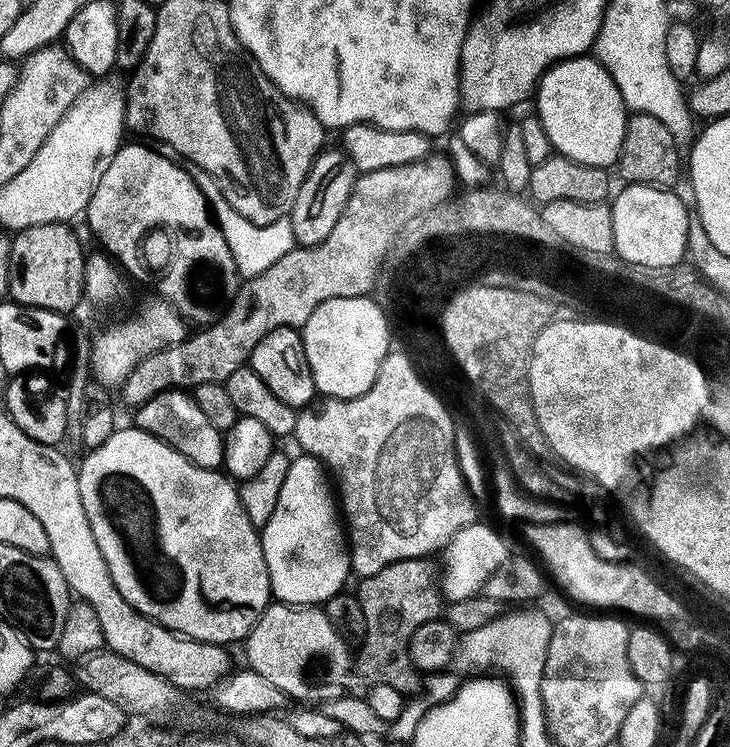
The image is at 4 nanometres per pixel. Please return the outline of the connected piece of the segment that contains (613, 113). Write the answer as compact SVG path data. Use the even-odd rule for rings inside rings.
M591 55L573 56L571 60L561 60L552 65L543 76L534 93L536 100L535 115L539 116L553 149L561 156L569 156L583 164L593 164L599 168L615 165L620 156L622 138L626 122L630 115L624 107L624 99L610 74L602 67L599 60Z

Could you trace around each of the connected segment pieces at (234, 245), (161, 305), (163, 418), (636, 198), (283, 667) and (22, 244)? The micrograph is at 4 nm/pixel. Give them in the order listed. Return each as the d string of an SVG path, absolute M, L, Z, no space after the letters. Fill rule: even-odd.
M184 160L182 167L186 170L186 174L190 174L190 178L194 178L194 186L198 186L198 190L202 190L202 194L207 198L209 209L226 238L226 246L230 248L230 254L234 256L236 271L240 273L241 277L247 278L262 274L270 266L274 266L274 262L278 262L278 258L282 258L282 254L297 247L292 233L291 219L275 220L269 224L250 222L250 218L242 218L242 214L238 214L238 210L234 210L234 206L230 206L230 202L226 202L218 182L214 182L214 178L210 178L210 174L206 174L206 170L202 170L202 166L194 166L194 162Z
M151 298L133 316L104 328L91 337L91 375L95 383L109 390L119 389L126 382L130 370L150 354L162 350L171 344L182 342L186 338L186 321L164 300Z
M187 391L160 392L135 409L134 416L136 416L135 427L157 436L198 467L216 470L223 465L224 436L214 426L210 426L209 420L202 415L202 410L198 410L198 406Z
M649 184L623 185L620 193L615 193L611 201L612 226L614 228L614 242L612 247L617 256L625 260L626 264L635 265L637 268L661 268L674 266L685 259L688 251L688 222L690 212L684 209L684 204L675 195L675 191L666 188L655 188Z
M269 603L242 647L248 655L247 667L262 674L266 682L274 682L285 697L293 696L296 702L333 700L349 691L354 675L353 649L348 649L349 641L340 637L319 607Z
M67 223L30 226L28 229L17 231L11 241L8 294L15 303L26 308L45 308L61 314L68 314L71 308L78 307L80 300L82 304L86 248L78 242L73 229Z

